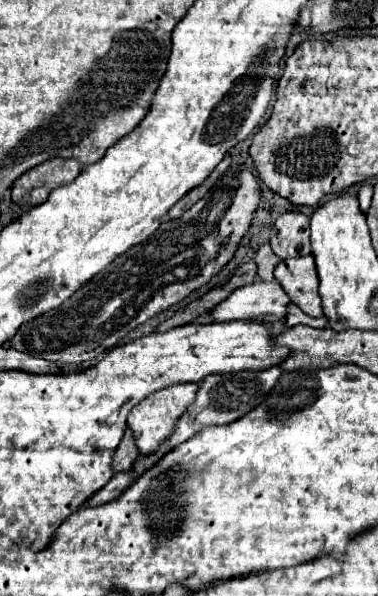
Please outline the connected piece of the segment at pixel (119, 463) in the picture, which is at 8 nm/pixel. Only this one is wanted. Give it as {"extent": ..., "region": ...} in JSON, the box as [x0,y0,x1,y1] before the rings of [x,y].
{"extent":[114,427,140,473],"region":[[[130,427],[124,429],[124,437],[122,443],[118,445],[116,453],[114,453],[114,473],[122,473],[122,471],[130,471],[130,467],[134,465],[134,461],[138,459],[140,451],[134,443],[134,435],[130,431]]]}

